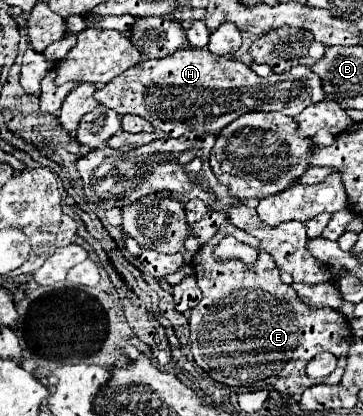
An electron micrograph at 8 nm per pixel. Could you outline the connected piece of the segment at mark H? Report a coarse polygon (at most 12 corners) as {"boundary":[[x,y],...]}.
{"boundary":[[188,47],[144,59],[94,99],[168,137],[218,135],[248,111],[324,101],[298,65],[262,79]]}

